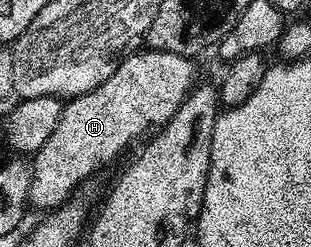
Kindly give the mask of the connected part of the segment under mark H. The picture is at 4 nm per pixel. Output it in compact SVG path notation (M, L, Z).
M142 50L135 52L128 60L123 60L114 65L112 74L101 82L93 90L89 90L80 96L72 96L64 103L63 113L57 122L57 130L41 146L39 152L34 153L33 167L31 169L31 185L28 198L32 205L43 210L54 210L63 207L72 199L71 196L102 164L111 164L142 132L150 133L160 126L167 124L176 110L182 104L183 99L192 92L195 80L195 68L186 56L169 54L168 52L156 52L154 50Z

